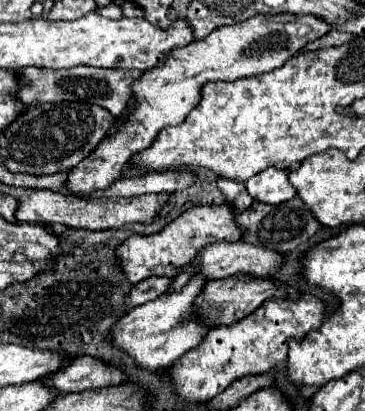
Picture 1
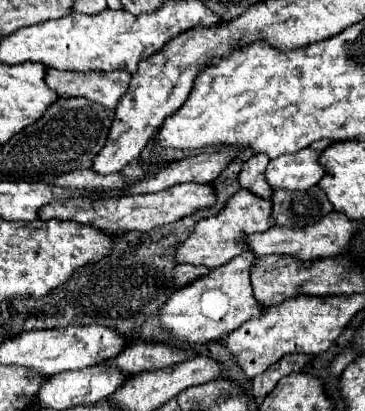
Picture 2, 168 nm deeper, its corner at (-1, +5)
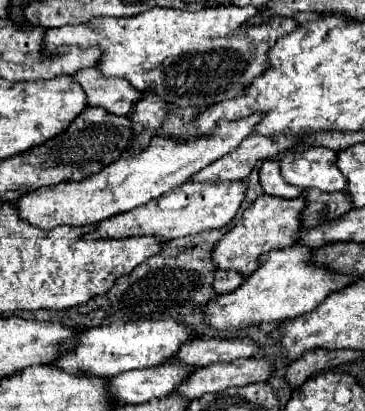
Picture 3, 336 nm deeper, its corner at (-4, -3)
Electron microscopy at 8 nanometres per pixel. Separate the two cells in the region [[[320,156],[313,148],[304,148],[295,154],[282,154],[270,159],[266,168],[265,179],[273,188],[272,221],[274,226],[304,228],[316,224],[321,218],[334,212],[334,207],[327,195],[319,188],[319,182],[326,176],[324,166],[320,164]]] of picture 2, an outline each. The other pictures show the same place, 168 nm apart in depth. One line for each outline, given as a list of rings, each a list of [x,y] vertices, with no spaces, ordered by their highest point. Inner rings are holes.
[[[304,148],[295,154],[282,154],[270,159],[265,179],[274,190],[304,190],[318,186],[326,176],[320,156],[313,148]]]
[[[319,186],[304,190],[274,190],[272,221],[274,226],[304,228],[316,224],[334,212],[334,207]]]

